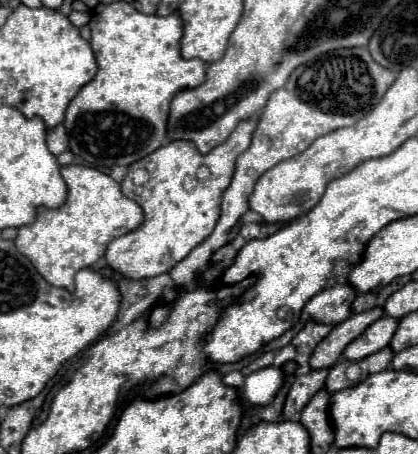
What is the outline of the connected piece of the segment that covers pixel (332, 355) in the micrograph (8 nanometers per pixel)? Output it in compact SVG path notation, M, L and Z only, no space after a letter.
M372 308L368 312L354 314L348 320L336 324L332 328L332 332L314 348L314 352L310 356L310 368L320 370L320 368L332 368L334 364L338 364L344 348L356 336L360 336L372 322L376 322L382 314L384 314L382 308Z

